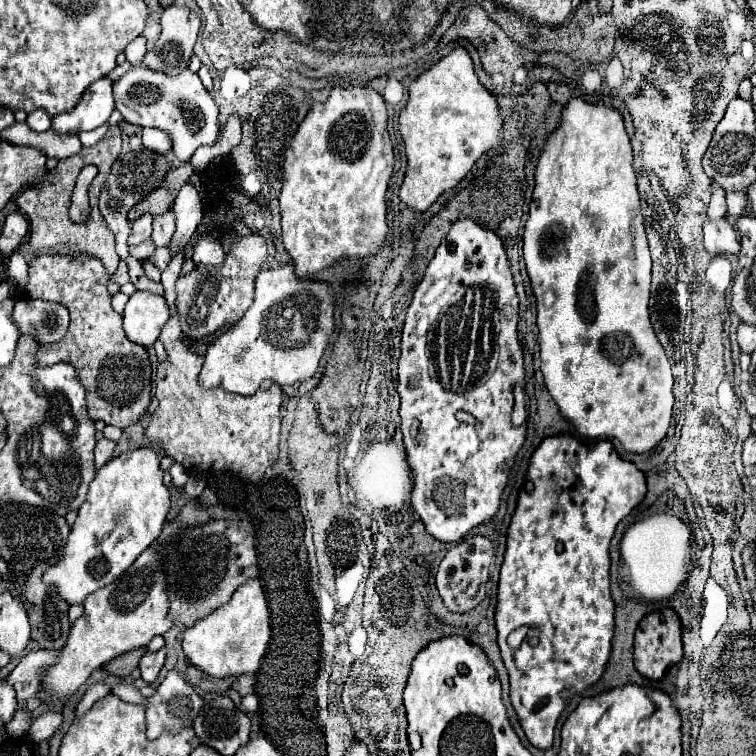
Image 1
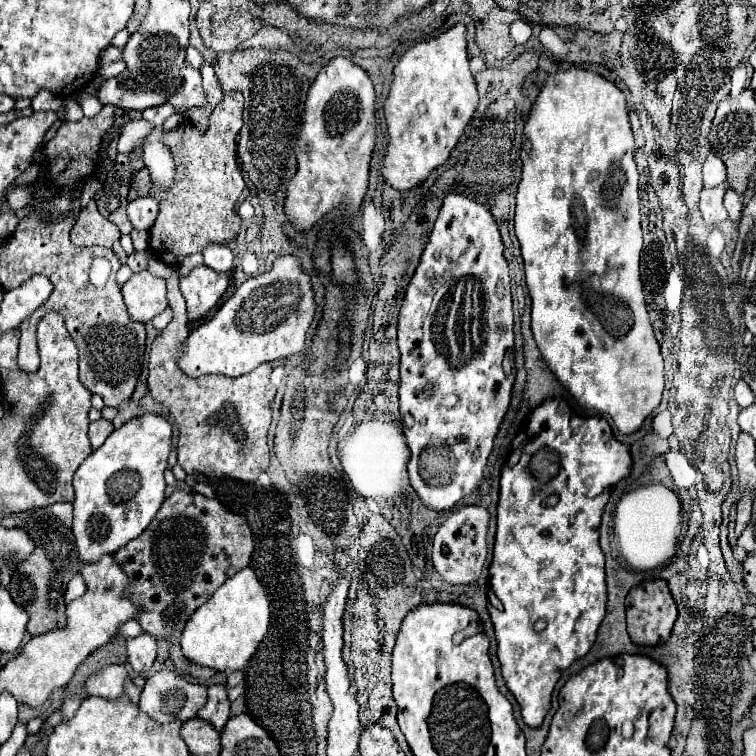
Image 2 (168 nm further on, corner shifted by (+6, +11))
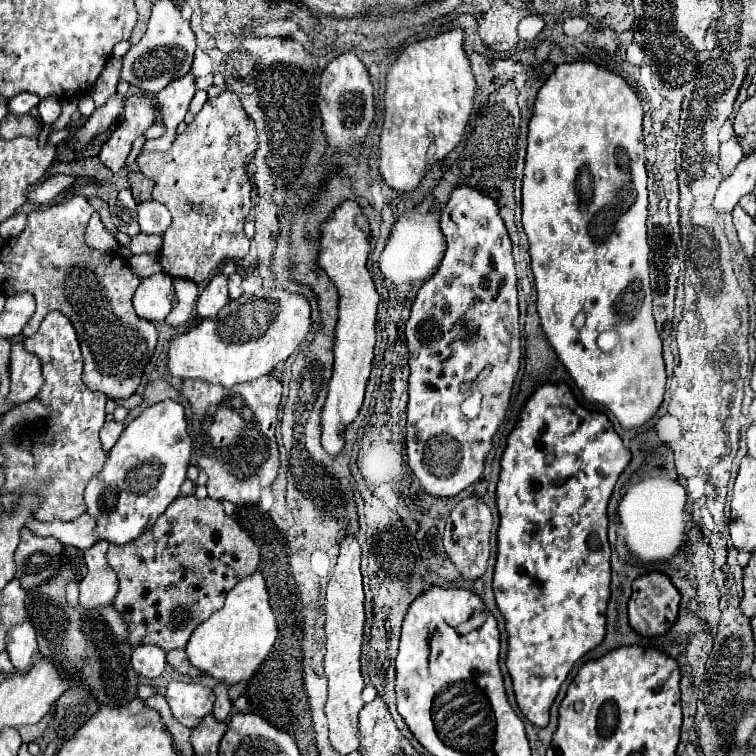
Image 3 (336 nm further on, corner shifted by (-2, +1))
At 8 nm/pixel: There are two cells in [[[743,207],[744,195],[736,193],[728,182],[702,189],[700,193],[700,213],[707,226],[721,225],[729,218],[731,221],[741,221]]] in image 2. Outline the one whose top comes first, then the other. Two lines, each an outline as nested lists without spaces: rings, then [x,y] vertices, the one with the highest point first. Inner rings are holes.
[[[728,182],[721,183],[721,185],[711,189],[702,189],[702,193],[700,193],[700,213],[705,225],[721,225],[729,219],[723,205],[723,197],[727,189],[731,189]]]
[[[732,188],[727,189],[723,197],[723,205],[731,221],[741,221],[741,213],[745,207],[743,194],[736,193]]]

